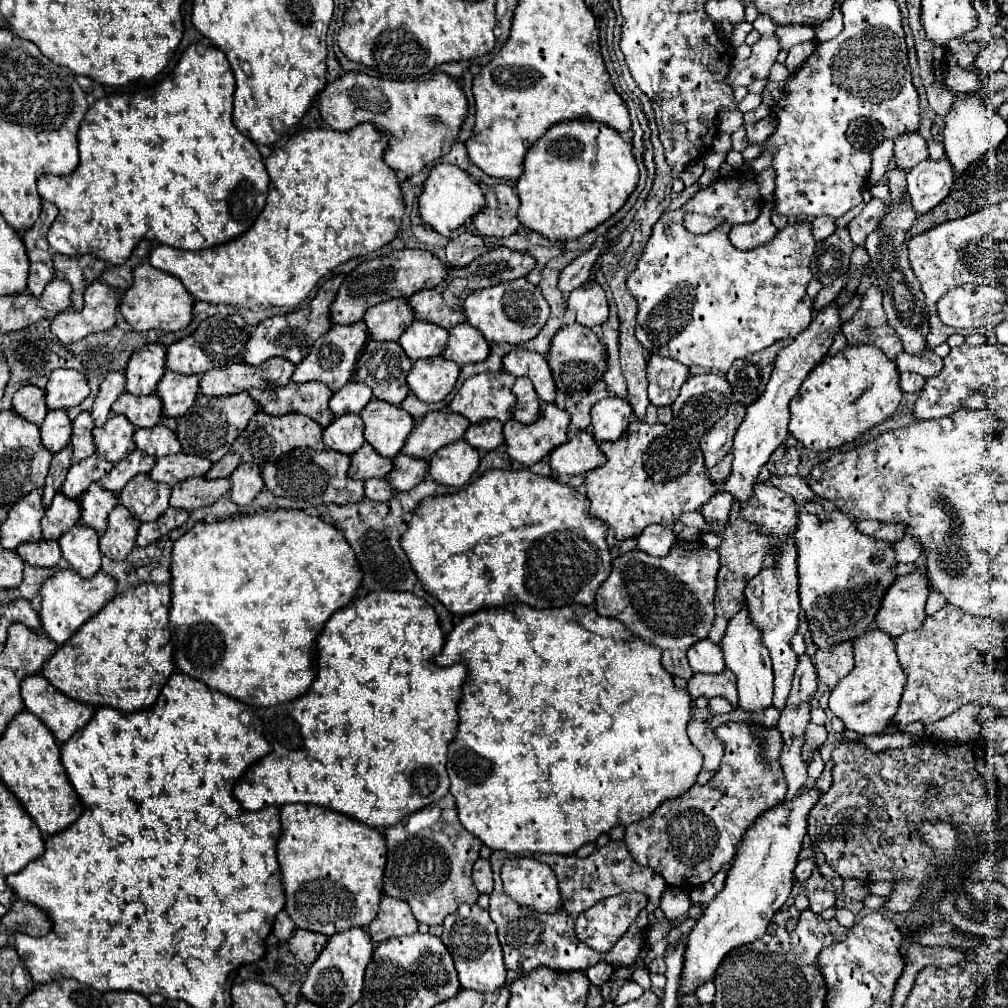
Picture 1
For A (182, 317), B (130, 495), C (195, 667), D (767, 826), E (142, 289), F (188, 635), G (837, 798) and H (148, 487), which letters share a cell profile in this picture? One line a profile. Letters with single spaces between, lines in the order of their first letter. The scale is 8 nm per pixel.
A E
B H
C F
D
G

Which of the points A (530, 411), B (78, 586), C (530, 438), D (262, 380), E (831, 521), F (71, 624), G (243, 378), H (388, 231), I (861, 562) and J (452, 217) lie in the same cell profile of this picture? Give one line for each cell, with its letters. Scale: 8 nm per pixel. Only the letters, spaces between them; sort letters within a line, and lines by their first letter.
A
B F
C
D G
E I
H
J

